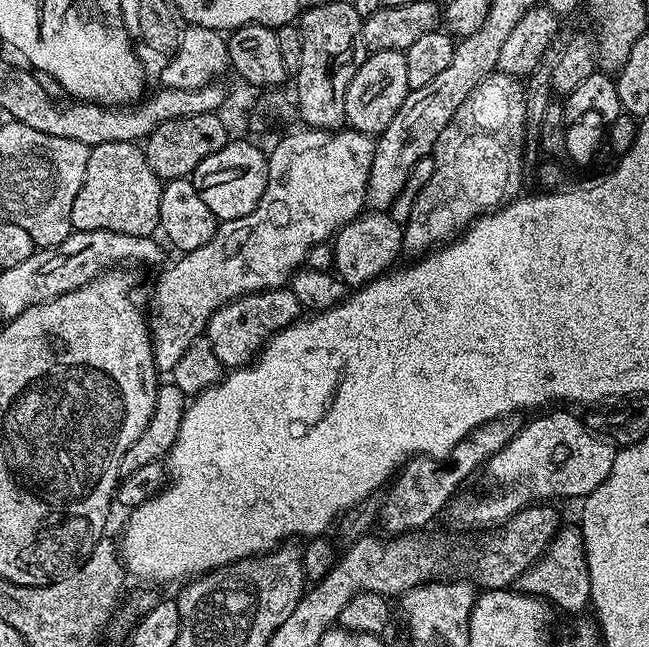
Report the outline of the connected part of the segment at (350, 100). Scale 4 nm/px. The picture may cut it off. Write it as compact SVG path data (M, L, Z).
M394 50L371 53L364 59L354 78L350 78L350 86L346 90L344 119L347 127L353 132L361 132L373 138L379 137L380 133L386 130L386 126L394 122L394 114L398 114L409 91L404 53Z

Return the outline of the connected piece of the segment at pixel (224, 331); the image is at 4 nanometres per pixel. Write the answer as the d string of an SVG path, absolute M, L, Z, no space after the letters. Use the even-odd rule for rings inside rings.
M291 287L266 288L263 292L251 292L223 304L208 320L206 335L218 362L228 370L251 364L261 348L275 332L280 332L294 321L301 319L302 309L298 298L294 298Z

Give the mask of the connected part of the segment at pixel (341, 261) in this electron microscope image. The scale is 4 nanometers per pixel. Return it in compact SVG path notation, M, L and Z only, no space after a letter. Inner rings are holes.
M369 211L340 229L331 245L335 275L339 276L349 289L355 290L384 275L397 263L395 260L402 256L404 247L404 230L398 222L394 222L388 212Z

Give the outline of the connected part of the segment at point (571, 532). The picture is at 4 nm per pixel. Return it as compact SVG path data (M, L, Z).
M561 527L551 540L547 550L527 570L519 575L514 585L515 591L529 596L545 599L553 607L579 615L584 608L589 607L591 601L589 568L586 566L584 540L577 527Z

